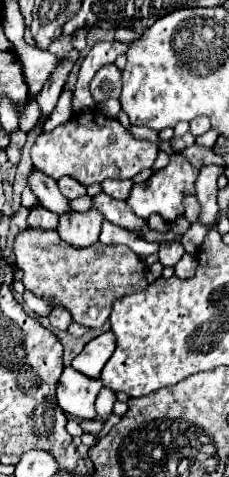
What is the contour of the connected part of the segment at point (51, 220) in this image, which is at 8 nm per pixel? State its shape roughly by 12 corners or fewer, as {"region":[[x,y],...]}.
{"region":[[34,206],[28,216],[32,228],[54,230],[58,216],[44,206]]}

